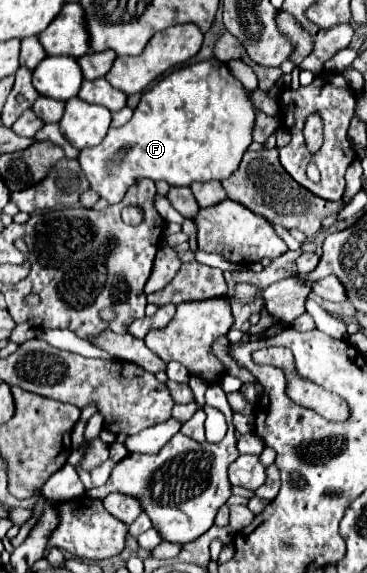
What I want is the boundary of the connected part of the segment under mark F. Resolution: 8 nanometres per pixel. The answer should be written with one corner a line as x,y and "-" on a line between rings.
211,58
211,60
205,60
205,62
195,62
195,64
189,64
189,66
183,66
183,68
177,68
173,70
171,74
167,74
165,78
161,78
157,84
153,84
139,100
137,108
133,110
133,118
121,126
121,128
109,128
105,140
95,146
95,148
85,148
81,150
79,154
79,164
81,164
81,170
85,174
85,178
89,180
89,188
93,192
97,192
101,198
105,198
109,204
117,204
123,200
125,192
135,186
137,182
141,182
143,178
149,178
149,180
165,180
169,186
191,186
191,182
209,182
209,180
225,180
229,178
237,168
239,168
239,162
241,162
241,156
243,152
247,150
247,146
251,144
251,126
253,126
253,120
255,120
255,104
249,96
249,92
241,86
239,80
235,80
227,68
227,64

